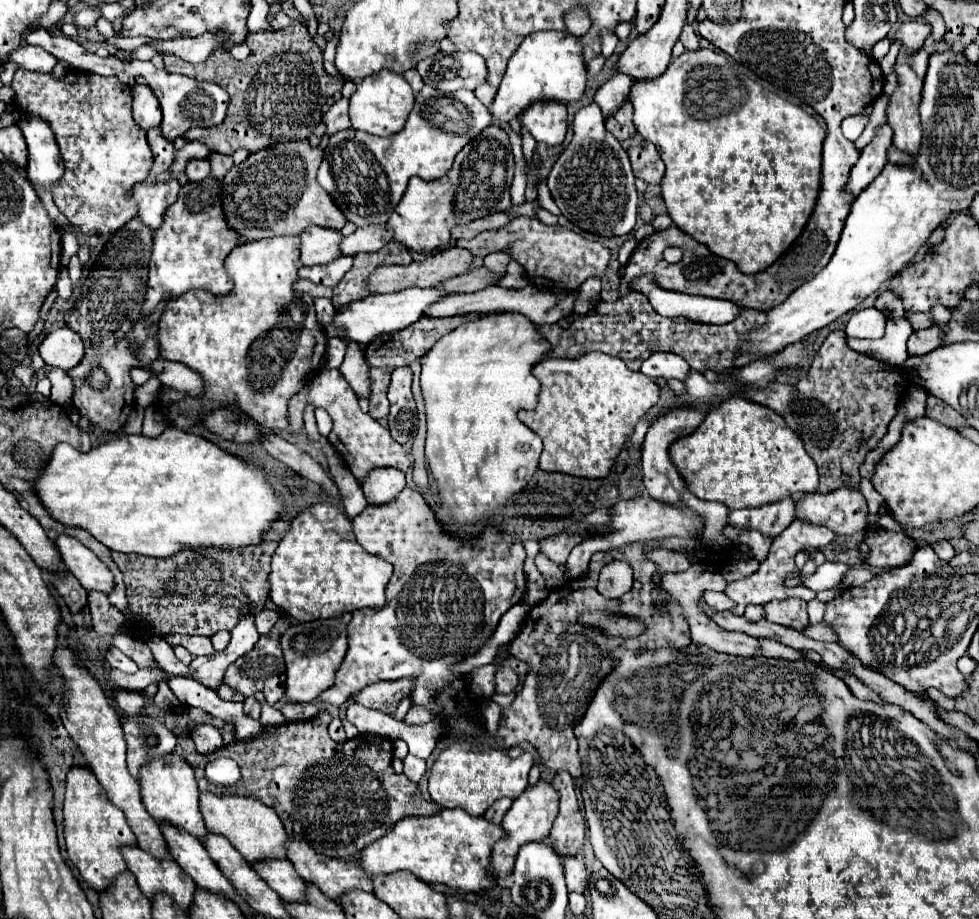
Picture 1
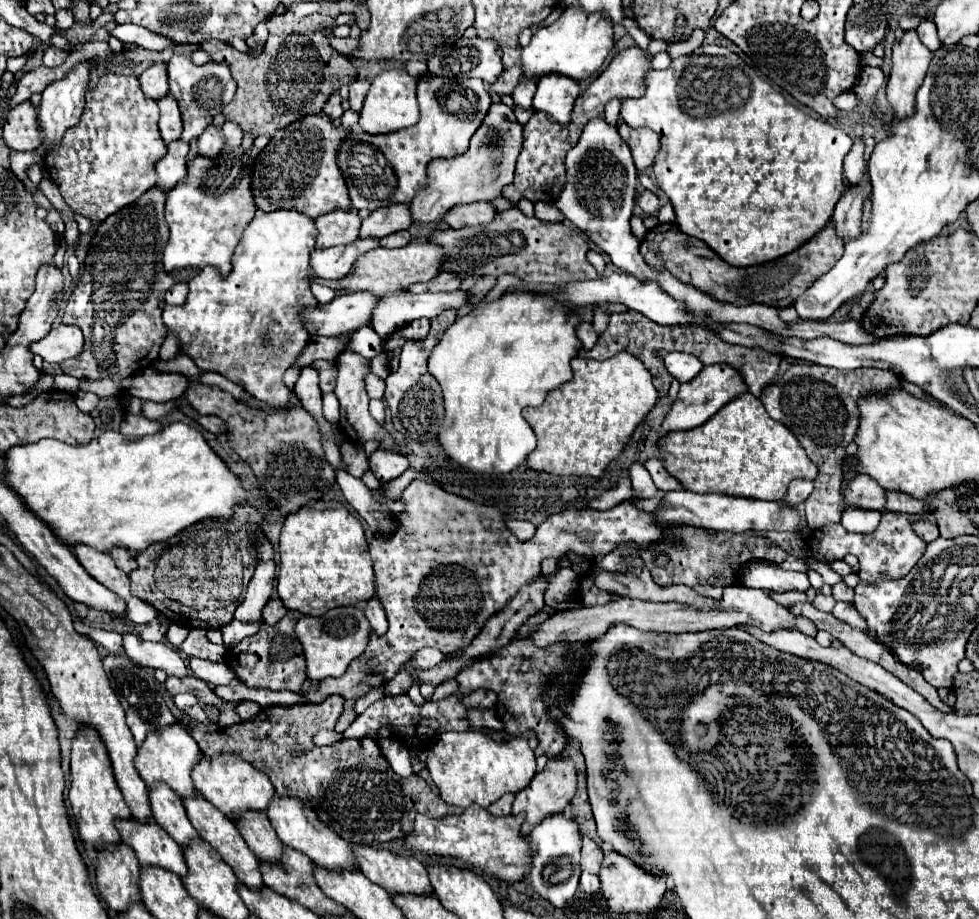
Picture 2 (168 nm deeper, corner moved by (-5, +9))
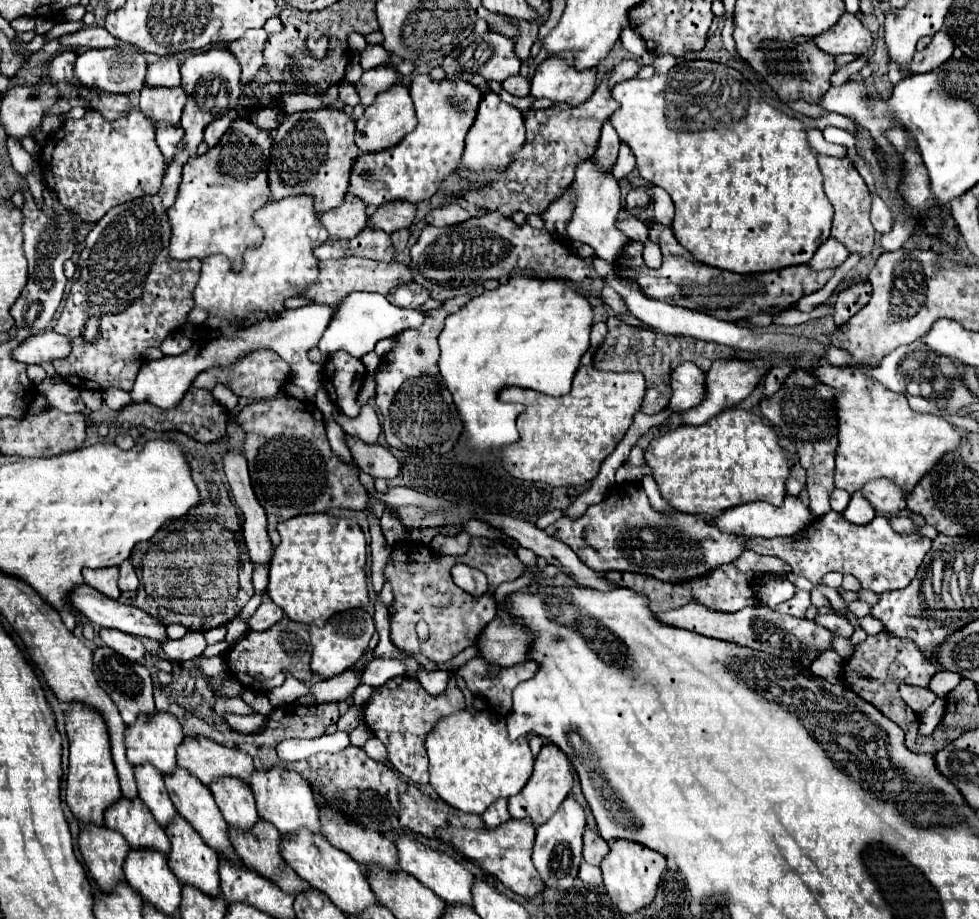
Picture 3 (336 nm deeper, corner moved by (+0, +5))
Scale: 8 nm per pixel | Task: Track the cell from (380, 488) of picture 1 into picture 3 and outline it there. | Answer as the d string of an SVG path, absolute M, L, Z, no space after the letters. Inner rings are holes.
M348 436L350 452L362 472L374 478L396 478L400 472L398 458L380 444L364 444L358 438Z

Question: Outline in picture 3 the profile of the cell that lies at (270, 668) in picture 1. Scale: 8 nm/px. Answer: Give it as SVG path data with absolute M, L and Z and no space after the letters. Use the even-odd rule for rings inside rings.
M284 616L280 622L276 622L276 626L264 632L248 632L240 642L230 646L224 660L234 680L238 680L248 690L266 694L272 688L282 686L286 676L294 676L300 678L302 682L308 682L312 678L310 654L312 654L312 646L310 646L308 626L300 622L292 622L288 616ZM300 668L304 668L304 672Z

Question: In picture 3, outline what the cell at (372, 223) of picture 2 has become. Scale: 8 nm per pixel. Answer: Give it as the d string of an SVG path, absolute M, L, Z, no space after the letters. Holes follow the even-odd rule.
M388 202L384 206L380 206L374 216L368 218L366 226L378 228L386 234L394 234L398 230L404 230L412 224L416 214L416 206L410 202Z

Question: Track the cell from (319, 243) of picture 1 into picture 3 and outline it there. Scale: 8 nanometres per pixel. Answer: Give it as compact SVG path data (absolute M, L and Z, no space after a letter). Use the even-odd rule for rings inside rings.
M346 198L342 206L320 214L320 222L328 230L328 240L350 240L356 238L356 232L362 232L366 226L366 204L362 200Z

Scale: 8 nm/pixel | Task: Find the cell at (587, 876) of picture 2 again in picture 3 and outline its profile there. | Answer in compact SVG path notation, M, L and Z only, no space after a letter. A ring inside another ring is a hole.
M586 862L580 864L578 878L580 878L584 884L590 884L590 886L598 886L598 884L602 882L600 868L598 868L598 866L592 866L592 864L586 864Z

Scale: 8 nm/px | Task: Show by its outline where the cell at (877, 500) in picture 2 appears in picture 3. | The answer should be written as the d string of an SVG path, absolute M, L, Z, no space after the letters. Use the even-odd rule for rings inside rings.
M886 478L864 484L860 492L872 504L876 514L902 514L906 510L906 494Z

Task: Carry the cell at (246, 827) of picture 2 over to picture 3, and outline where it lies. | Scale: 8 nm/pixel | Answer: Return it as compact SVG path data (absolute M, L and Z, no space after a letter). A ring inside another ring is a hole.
M224 778L220 782L214 782L210 790L230 828L242 832L254 828L254 824L258 822L256 804L254 804L252 790L244 782L236 778Z

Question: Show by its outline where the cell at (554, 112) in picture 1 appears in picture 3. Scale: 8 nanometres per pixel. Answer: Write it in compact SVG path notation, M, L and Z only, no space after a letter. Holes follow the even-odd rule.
M564 54L564 56L550 56L548 60L544 60L538 68L536 68L536 74L532 78L532 88L530 88L530 94L534 98L548 98L552 100L554 104L560 104L560 102L566 102L568 106L580 106L596 88L596 68L592 70L574 70L572 66L572 60Z

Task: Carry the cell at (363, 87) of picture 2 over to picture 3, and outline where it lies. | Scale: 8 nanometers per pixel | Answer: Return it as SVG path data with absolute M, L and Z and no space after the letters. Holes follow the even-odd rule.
M378 66L378 68L372 68L372 70L366 70L362 74L362 78L354 84L356 86L356 92L360 96L360 104L366 108L372 104L374 96L386 88L390 88L394 82L398 80L398 74L394 68L388 68L388 66Z

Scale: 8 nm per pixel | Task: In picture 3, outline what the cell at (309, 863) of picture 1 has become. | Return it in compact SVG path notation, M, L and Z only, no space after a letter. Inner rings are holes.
M272 768L268 772L254 770L254 774L250 778L250 788L256 798L258 816L262 820L274 824L282 836L298 834L302 828L310 830L312 834L322 834L320 814L318 814L314 792L310 790L310 784L304 778L300 778L300 774L290 772L286 768Z

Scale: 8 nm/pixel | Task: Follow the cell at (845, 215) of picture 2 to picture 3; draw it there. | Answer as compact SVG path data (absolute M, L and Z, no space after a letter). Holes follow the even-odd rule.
M828 236L828 238L824 240L824 244L822 244L822 246L816 250L816 254L812 256L810 266L812 266L814 270L836 268L836 266L840 266L848 256L850 256L848 248L846 248L840 240Z

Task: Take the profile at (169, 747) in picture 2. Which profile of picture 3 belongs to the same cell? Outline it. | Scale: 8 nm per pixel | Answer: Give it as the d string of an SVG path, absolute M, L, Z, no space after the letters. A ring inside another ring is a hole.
M154 714L148 722L146 718L136 720L136 724L126 728L126 754L128 762L132 766L142 766L142 764L152 764L160 774L172 774L176 770L176 748L184 742L184 732L182 726L178 724L176 718L170 714Z

